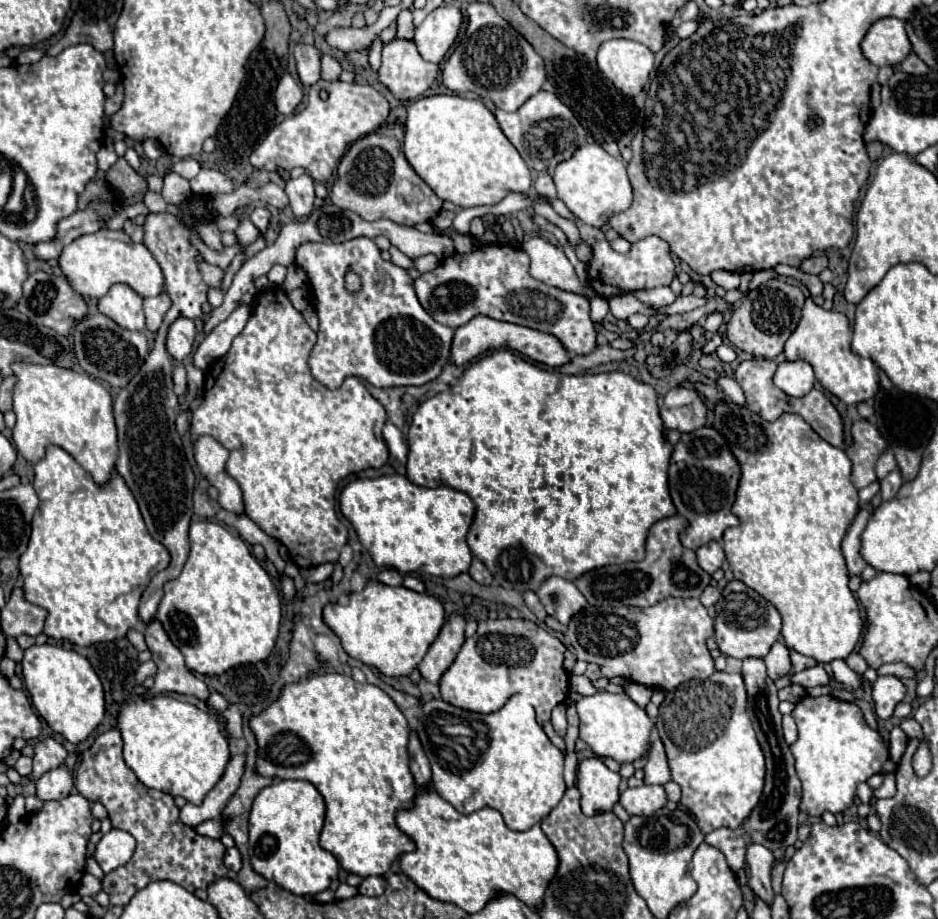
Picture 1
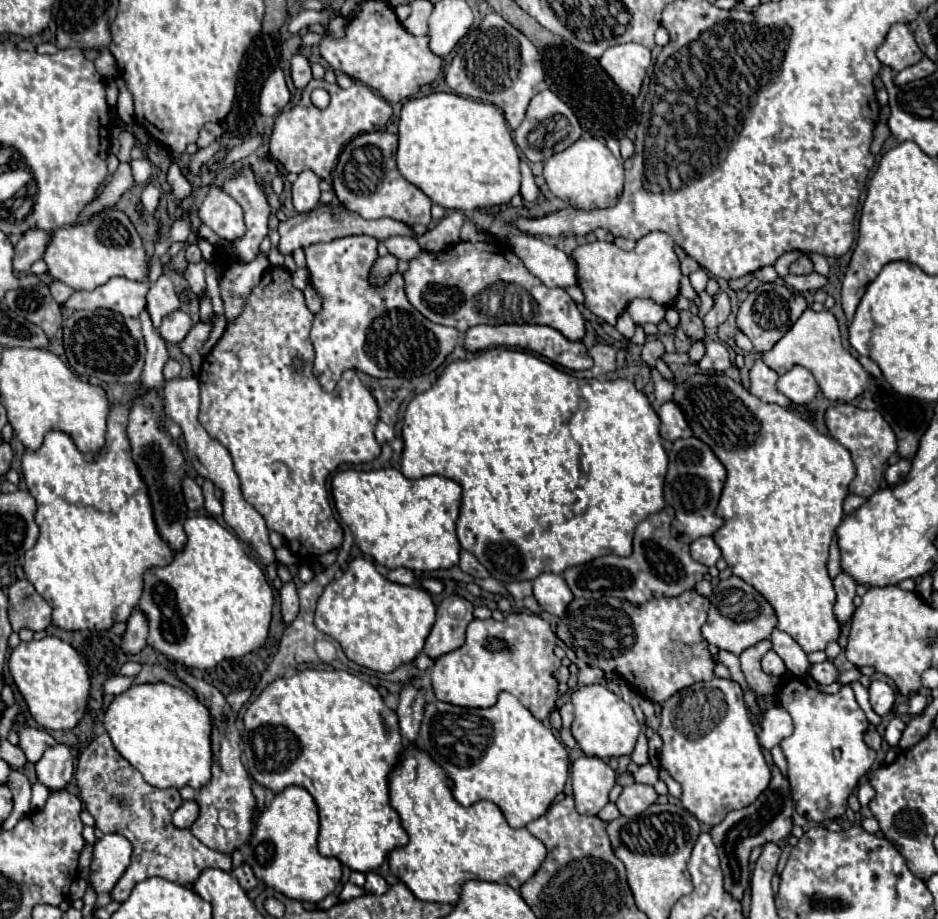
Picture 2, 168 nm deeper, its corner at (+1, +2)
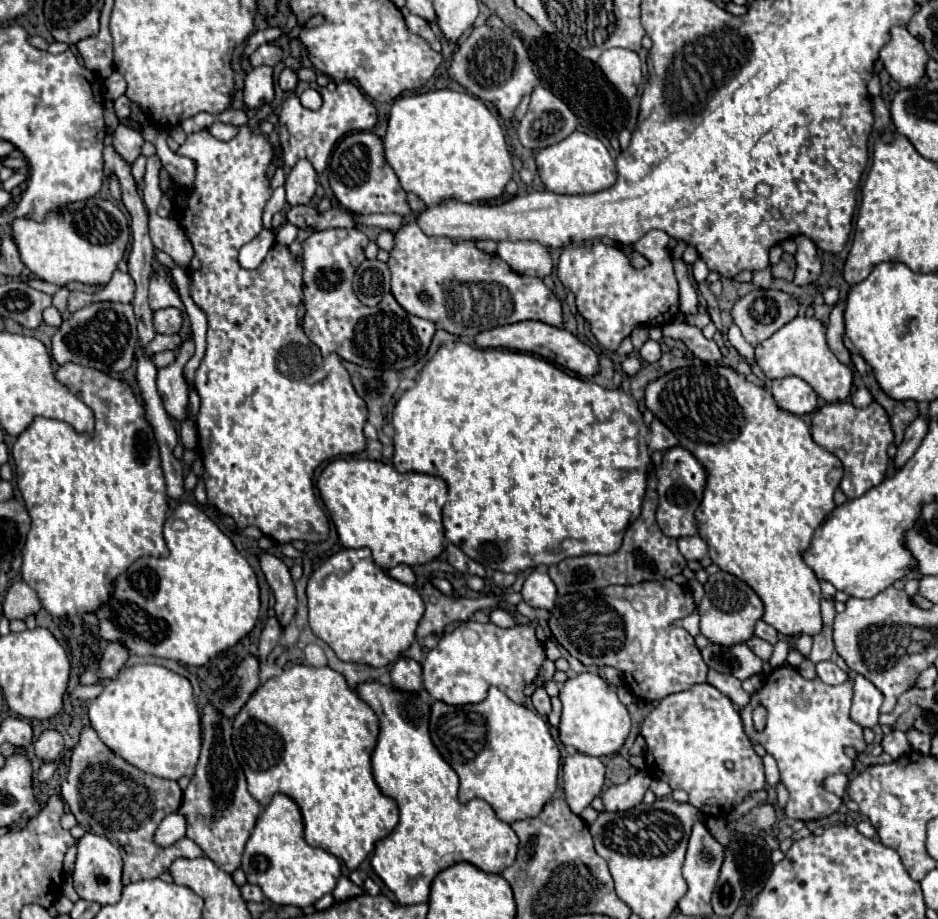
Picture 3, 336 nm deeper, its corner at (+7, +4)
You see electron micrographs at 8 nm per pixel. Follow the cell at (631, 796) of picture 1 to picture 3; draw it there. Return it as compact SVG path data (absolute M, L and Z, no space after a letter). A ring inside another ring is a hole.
M638 771L622 785L612 785L604 795L604 809L606 811L628 811L642 803L642 797L650 785L650 777Z

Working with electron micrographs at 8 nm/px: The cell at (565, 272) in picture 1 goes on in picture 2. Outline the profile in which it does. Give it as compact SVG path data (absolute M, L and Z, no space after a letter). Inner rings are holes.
M514 235L510 237L508 245L526 265L526 269L546 287L576 285L576 263L564 251L532 235Z

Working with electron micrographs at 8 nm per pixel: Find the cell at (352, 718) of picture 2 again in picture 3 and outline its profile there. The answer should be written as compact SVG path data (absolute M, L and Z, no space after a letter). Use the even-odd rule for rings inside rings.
M292 665L280 675L268 679L234 719L234 751L248 779L248 791L266 807L274 793L292 797L304 817L304 839L346 863L350 871L374 851L376 843L388 837L398 825L396 801L386 797L372 777L372 751L378 743L380 721L368 703L348 687L342 673L330 667Z

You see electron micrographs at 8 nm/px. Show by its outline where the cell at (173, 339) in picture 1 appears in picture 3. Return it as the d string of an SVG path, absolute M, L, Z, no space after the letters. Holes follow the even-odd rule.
M166 307L166 309L160 309L160 311L154 313L154 329L156 329L156 333L172 335L172 333L178 333L180 327L182 327L180 309Z

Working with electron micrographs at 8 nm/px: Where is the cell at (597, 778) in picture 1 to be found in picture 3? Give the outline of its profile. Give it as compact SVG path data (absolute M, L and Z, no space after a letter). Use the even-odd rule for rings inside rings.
M572 753L564 759L562 779L568 805L580 815L604 787L604 763L592 755Z

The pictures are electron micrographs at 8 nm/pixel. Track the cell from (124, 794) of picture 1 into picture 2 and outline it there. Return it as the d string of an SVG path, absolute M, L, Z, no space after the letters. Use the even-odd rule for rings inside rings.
M102 733L88 743L78 759L74 777L80 789L80 799L94 817L96 827L102 833L124 835L132 843L132 863L112 891L114 901L126 901L132 887L150 877L190 885L208 867L222 871L232 869L232 859L228 855L202 845L188 829L176 829L172 825L172 813L182 805L178 789L158 789L148 785L142 775L114 749L108 733Z

